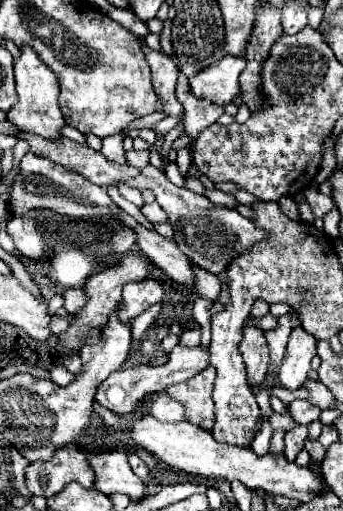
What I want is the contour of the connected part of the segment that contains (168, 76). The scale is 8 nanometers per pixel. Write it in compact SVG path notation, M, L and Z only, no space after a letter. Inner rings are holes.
M143 42L143 50L145 50L147 62L151 66L153 90L159 96L159 102L163 106L161 112L167 116L179 116L179 124L181 124L183 122L181 120L183 106L175 98L175 84L177 84L177 76L179 76L179 68L177 68L175 60L163 52L151 50L145 42Z

